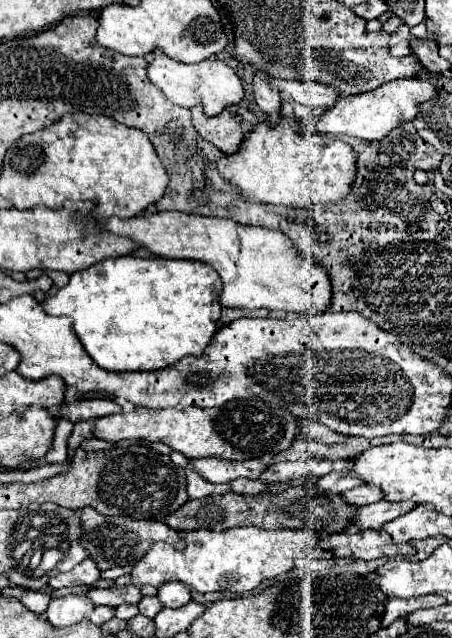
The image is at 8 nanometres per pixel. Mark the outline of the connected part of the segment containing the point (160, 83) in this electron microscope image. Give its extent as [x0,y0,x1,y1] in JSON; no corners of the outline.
[147,50,243,116]

